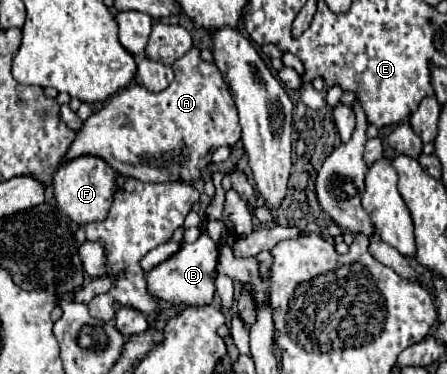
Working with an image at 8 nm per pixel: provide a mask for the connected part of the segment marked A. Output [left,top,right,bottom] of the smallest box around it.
[60,47,240,183]

